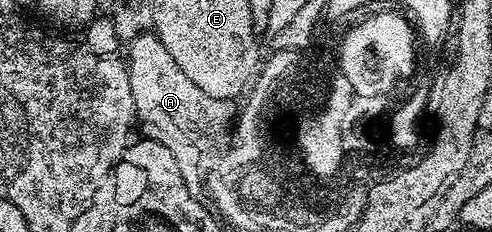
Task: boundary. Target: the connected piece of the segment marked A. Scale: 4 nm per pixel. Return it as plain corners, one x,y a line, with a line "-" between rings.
145,32
139,37
130,40
129,59
129,80
131,81
132,99
135,101
136,122
139,124
140,134
147,139
159,141
159,145
169,145
171,157
175,157
175,165
179,165
179,173
183,173
183,181
197,198
208,198
208,189
204,181
211,173
209,167
212,163
221,163
226,158
226,150
230,146
231,136
234,134
235,110
234,104
227,99
210,97
203,93
179,65
175,65
175,57
167,51
160,38
155,33

